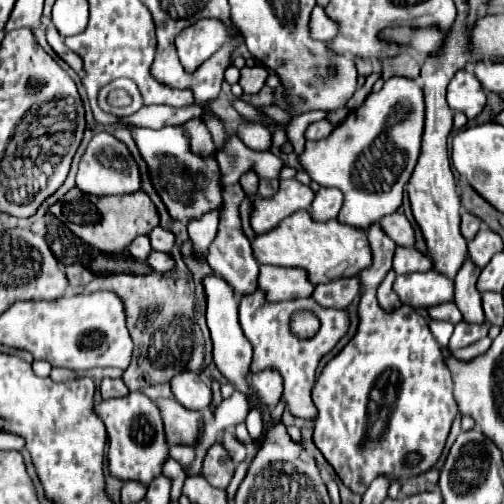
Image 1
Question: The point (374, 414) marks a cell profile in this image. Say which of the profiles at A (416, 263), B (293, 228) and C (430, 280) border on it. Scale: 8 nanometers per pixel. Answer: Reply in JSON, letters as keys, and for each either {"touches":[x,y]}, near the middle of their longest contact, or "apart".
{"A":{"touches":[393,257]},"B":{"touches":[371,253]},"C":{"touches":[410,305]}}

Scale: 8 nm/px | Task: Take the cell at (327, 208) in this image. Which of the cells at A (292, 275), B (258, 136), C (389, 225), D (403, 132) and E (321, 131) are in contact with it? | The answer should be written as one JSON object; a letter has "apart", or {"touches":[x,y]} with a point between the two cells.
{"A":"apart","B":"apart","C":"apart","D":{"touches":[341,192]},"E":"apart"}

